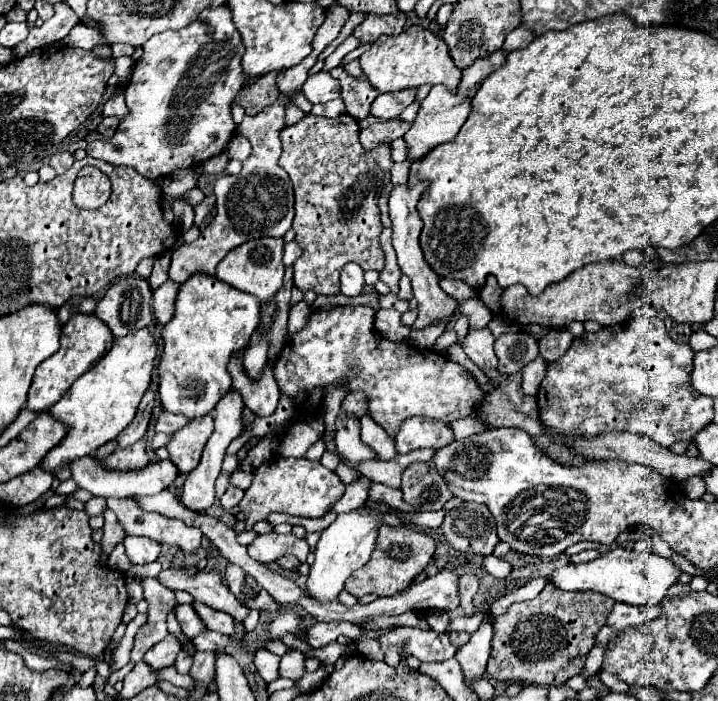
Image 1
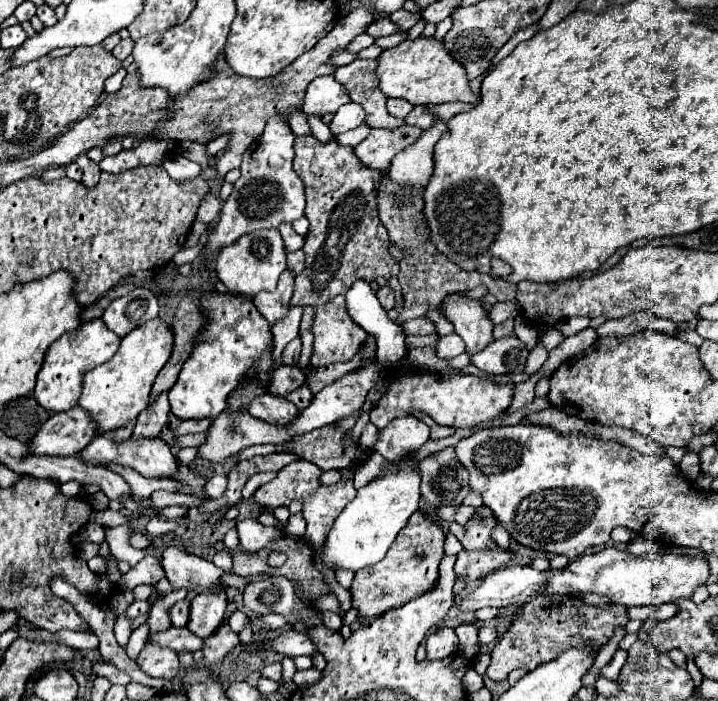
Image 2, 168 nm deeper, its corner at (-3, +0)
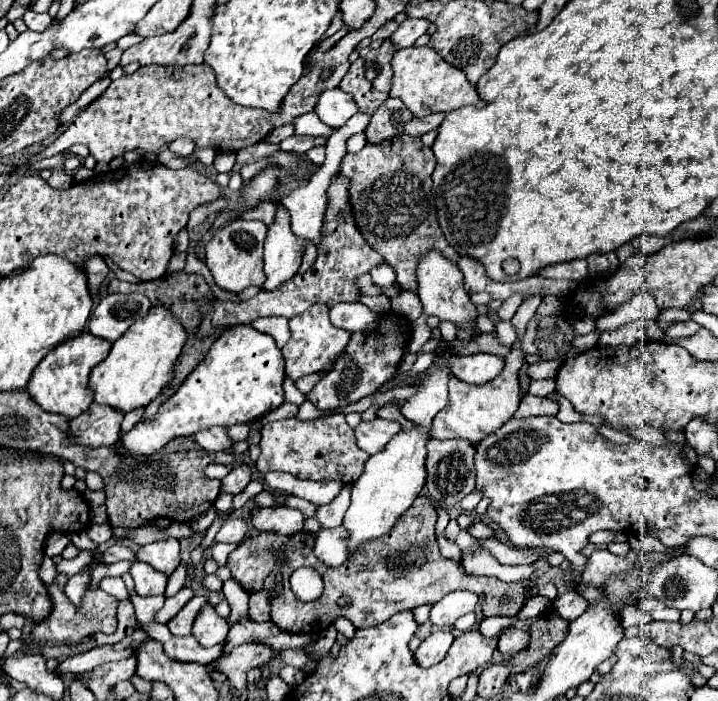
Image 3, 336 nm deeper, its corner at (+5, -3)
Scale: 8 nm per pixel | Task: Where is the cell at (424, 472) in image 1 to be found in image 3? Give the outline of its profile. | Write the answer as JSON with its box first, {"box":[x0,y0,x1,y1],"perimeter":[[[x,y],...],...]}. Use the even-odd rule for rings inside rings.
{"box":[426,439,476,509],"perimeter":[[[430,439],[428,457],[426,457],[426,469],[428,469],[426,489],[436,505],[450,509],[458,505],[474,489],[474,481],[476,481],[474,455],[476,455],[476,447],[466,443],[466,439]]]}

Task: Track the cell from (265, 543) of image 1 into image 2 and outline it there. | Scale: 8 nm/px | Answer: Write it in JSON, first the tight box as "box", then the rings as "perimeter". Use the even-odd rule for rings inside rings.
{"box":[236,520,284,552],"perimeter":[[[242,520],[236,524],[240,534],[240,546],[244,552],[260,552],[284,538],[284,532],[274,526],[262,526],[258,520]]]}

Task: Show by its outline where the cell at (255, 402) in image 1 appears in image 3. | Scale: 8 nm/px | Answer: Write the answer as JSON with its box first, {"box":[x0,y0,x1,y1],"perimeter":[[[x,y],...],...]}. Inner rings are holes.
{"box":[256,413,370,485],"perimeter":[[[342,413],[320,417],[314,421],[300,419],[282,419],[268,423],[260,431],[260,457],[256,469],[260,473],[268,471],[286,471],[298,479],[310,481],[332,481],[340,479],[348,485],[354,485],[364,471],[364,463],[370,459],[368,453],[358,449],[352,427],[346,423]]]}

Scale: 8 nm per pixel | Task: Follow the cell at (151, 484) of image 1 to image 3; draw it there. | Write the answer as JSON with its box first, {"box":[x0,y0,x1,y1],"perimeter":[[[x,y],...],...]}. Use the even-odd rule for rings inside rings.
{"box":[122,325,284,455],"perimeter":[[[232,325],[214,341],[204,361],[198,363],[180,389],[162,403],[158,413],[122,435],[122,445],[134,455],[152,455],[176,437],[188,437],[214,425],[232,427],[236,423],[252,423],[284,403],[282,383],[284,359],[274,339],[250,325]]]}

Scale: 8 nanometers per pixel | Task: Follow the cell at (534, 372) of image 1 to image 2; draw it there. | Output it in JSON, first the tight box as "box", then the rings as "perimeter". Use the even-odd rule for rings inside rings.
{"box":[538,328,564,352],"perimeter":[[[552,328],[550,332],[540,332],[540,336],[538,336],[538,342],[550,352],[554,346],[558,346],[560,342],[564,340],[564,336],[562,336],[562,332],[558,332],[556,328]]]}

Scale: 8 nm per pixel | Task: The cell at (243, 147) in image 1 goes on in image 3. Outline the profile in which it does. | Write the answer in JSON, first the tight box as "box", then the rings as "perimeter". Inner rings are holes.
{"box":[191,148,216,167],"perimeter":[[[196,148],[191,155],[196,161],[201,162],[207,167],[213,166],[215,156],[216,151],[211,148]]]}

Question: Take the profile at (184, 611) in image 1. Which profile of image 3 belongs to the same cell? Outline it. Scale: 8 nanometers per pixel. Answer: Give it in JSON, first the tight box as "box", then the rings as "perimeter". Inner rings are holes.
{"box":[158,587,194,623],"perimeter":[[[184,587],[174,597],[168,597],[164,609],[158,613],[158,623],[168,623],[192,597],[194,597],[194,593],[190,587]]]}

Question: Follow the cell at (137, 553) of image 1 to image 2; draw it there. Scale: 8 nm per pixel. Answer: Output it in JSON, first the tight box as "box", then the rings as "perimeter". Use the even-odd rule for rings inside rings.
{"box":[118,546,164,590],"perimeter":[[[148,546],[146,556],[138,562],[136,568],[124,574],[118,584],[122,586],[122,589],[133,590],[138,584],[156,584],[162,576],[164,576],[164,570],[154,552],[154,546]]]}

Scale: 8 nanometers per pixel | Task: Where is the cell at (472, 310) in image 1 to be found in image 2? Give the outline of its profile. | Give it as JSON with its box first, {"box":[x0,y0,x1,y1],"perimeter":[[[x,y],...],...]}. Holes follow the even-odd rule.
{"box":[488,300,518,324],"perimeter":[[[512,300],[512,302],[496,302],[490,308],[488,316],[490,316],[492,324],[500,324],[500,322],[504,322],[508,318],[514,318],[514,316],[518,316],[518,302],[516,300]]]}

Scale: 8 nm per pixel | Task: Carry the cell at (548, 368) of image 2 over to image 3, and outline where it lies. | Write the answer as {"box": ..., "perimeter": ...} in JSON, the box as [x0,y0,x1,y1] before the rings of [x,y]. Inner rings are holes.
{"box":[596,291,660,331],"perimeter":[[[638,291],[632,297],[632,301],[620,305],[614,313],[598,317],[596,327],[598,327],[598,331],[610,331],[610,329],[616,329],[620,325],[634,323],[638,319],[656,321],[658,317],[660,317],[660,309],[654,301],[654,295],[650,291]]]}

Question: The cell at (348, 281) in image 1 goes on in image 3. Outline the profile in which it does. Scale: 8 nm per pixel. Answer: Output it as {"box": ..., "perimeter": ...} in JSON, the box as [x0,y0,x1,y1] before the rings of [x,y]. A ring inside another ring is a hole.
{"box":[330,301,378,333],"perimeter":[[[360,301],[338,303],[338,305],[330,307],[330,321],[334,327],[344,329],[348,333],[368,331],[368,329],[376,327],[378,313],[374,313],[370,307],[362,305]]]}

